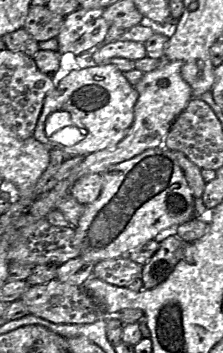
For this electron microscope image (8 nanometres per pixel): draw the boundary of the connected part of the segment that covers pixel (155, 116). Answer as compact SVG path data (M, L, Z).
M163 60L156 70L144 73L140 81L134 86L138 92L138 99L134 106L134 122L128 134L114 148L96 151L84 156L83 161L74 167L66 178L36 198L27 212L34 217L45 218L50 211L57 208L58 203L63 198L71 195L70 190L80 177L91 173L102 174L114 164L129 160L148 149L163 146L172 123L193 98L191 87L181 76L181 66L180 61Z

